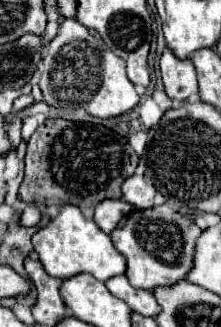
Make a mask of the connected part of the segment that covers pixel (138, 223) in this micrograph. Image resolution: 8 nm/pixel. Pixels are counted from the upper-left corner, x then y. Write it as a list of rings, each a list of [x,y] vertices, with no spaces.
[[[161,204],[151,210],[133,210],[131,216],[121,220],[119,228],[111,232],[111,240],[127,260],[125,274],[129,284],[135,288],[153,290],[155,286],[169,286],[185,278],[193,264],[193,248],[199,234],[201,228],[197,228],[191,220],[183,218],[167,204]]]

